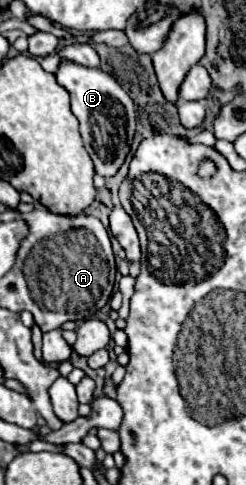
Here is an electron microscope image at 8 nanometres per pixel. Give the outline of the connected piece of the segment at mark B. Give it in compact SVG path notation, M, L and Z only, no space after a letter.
M62 60L54 76L58 84L70 92L72 114L80 122L80 134L90 158L94 160L96 172L100 176L114 176L130 152L130 142L134 138L136 112L132 98L122 90L114 76L100 68L86 68L70 60Z

